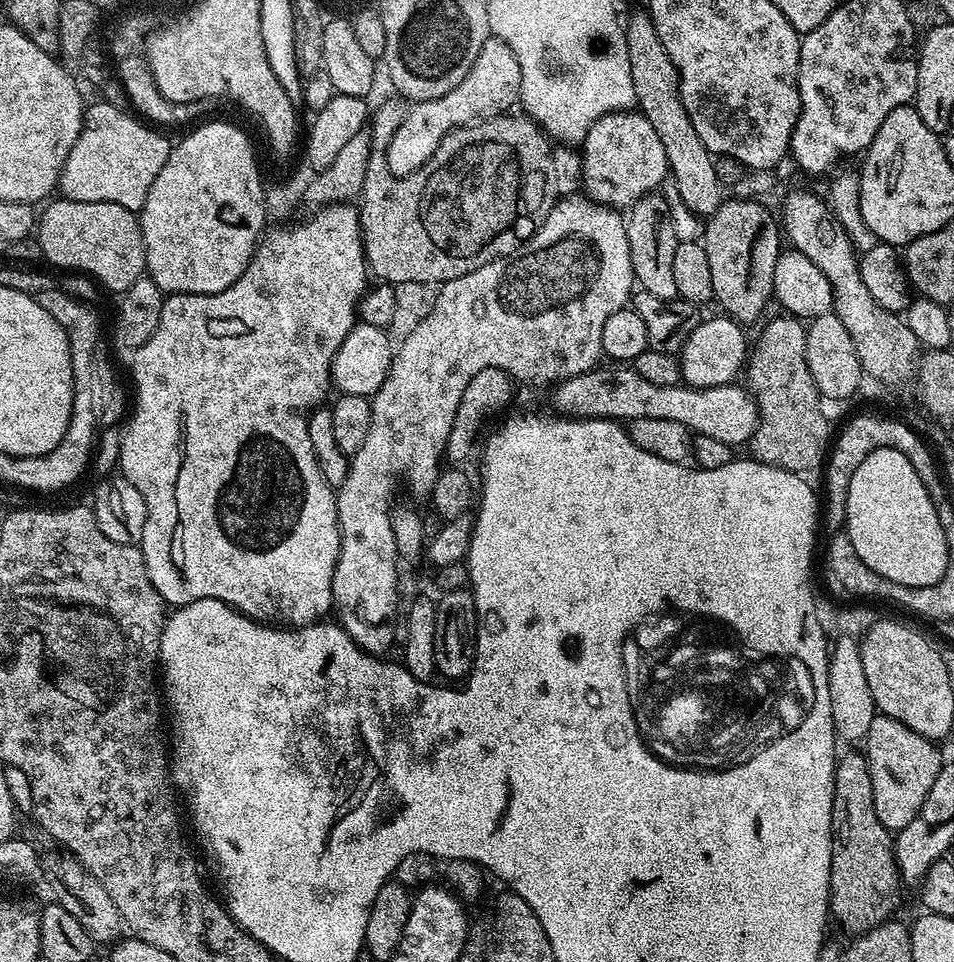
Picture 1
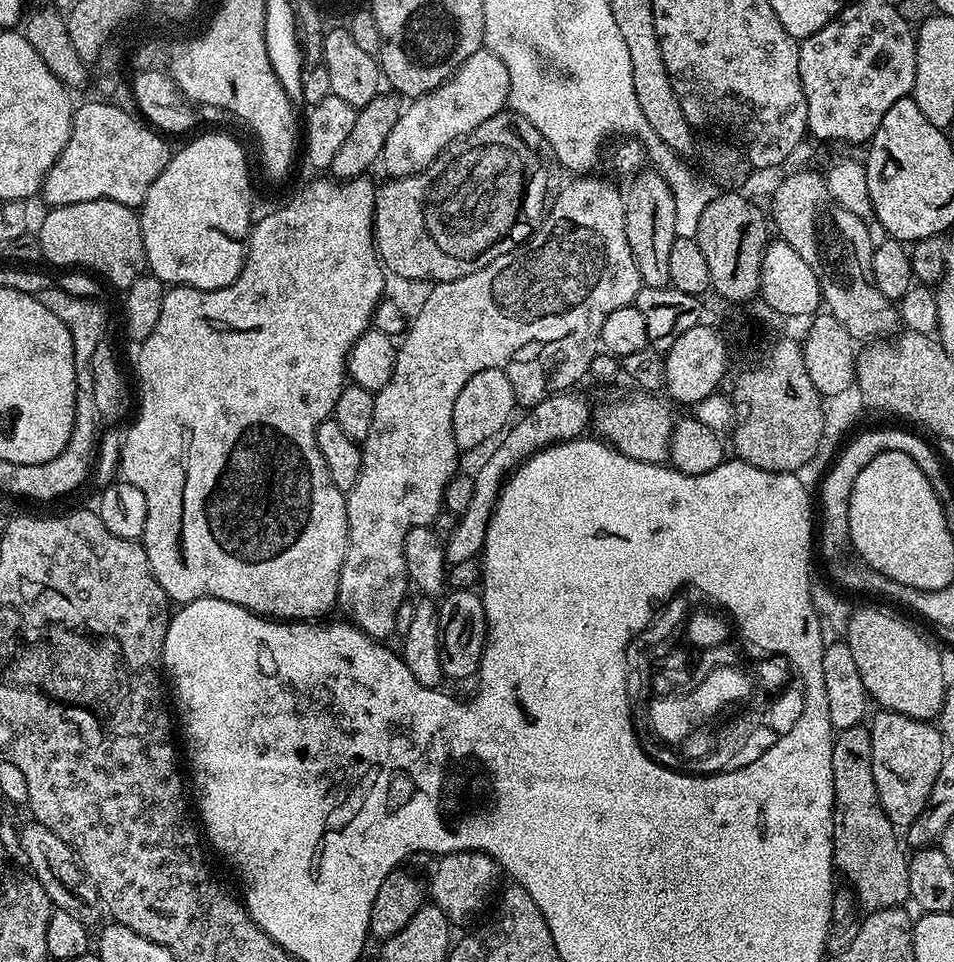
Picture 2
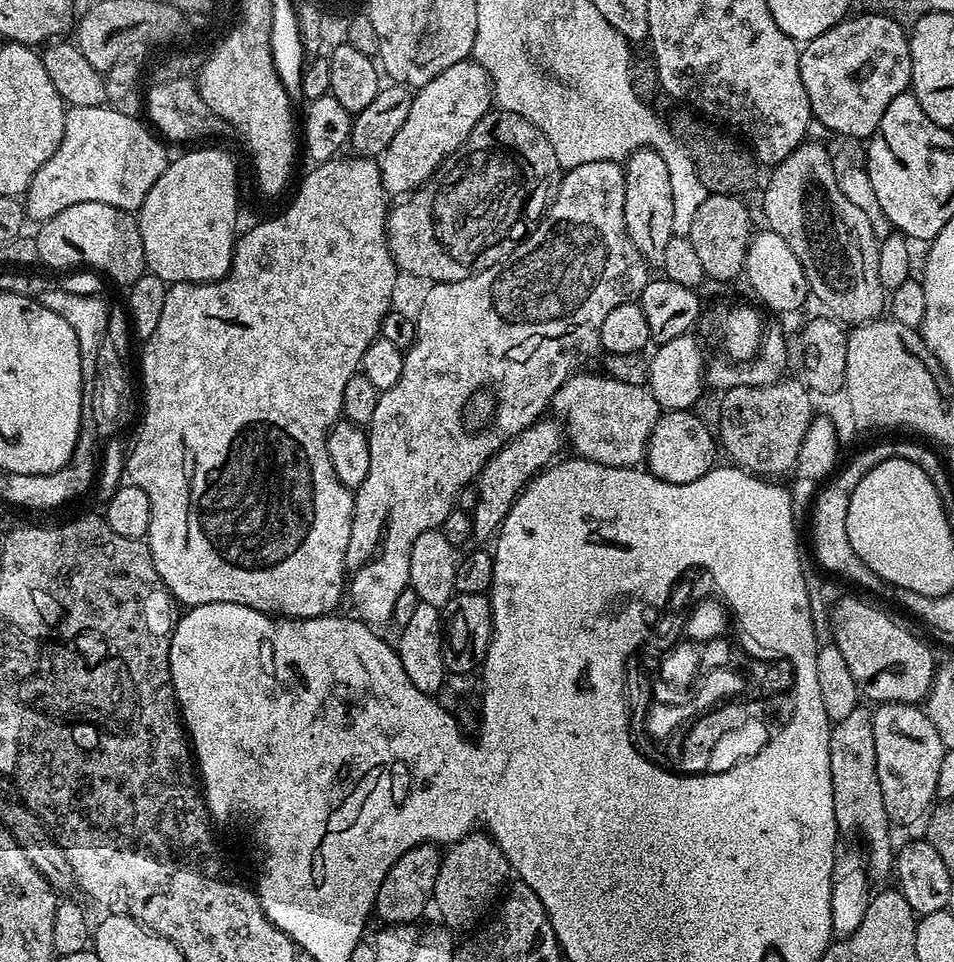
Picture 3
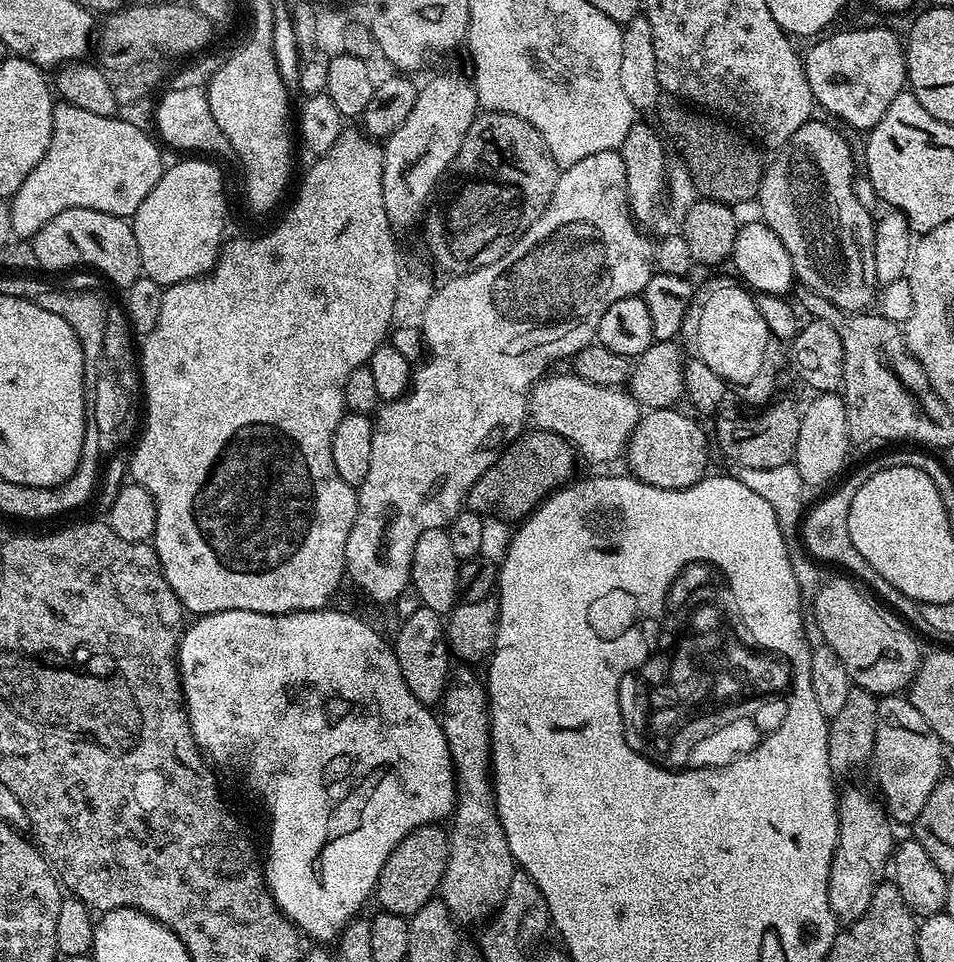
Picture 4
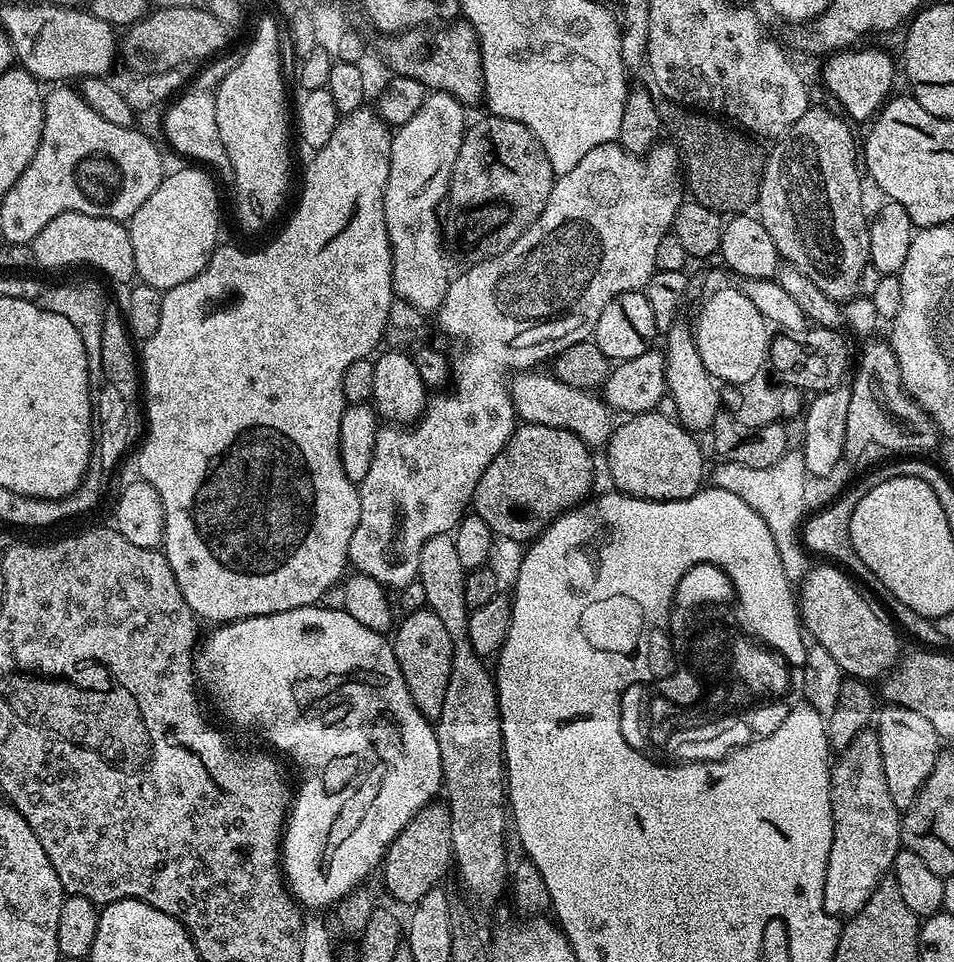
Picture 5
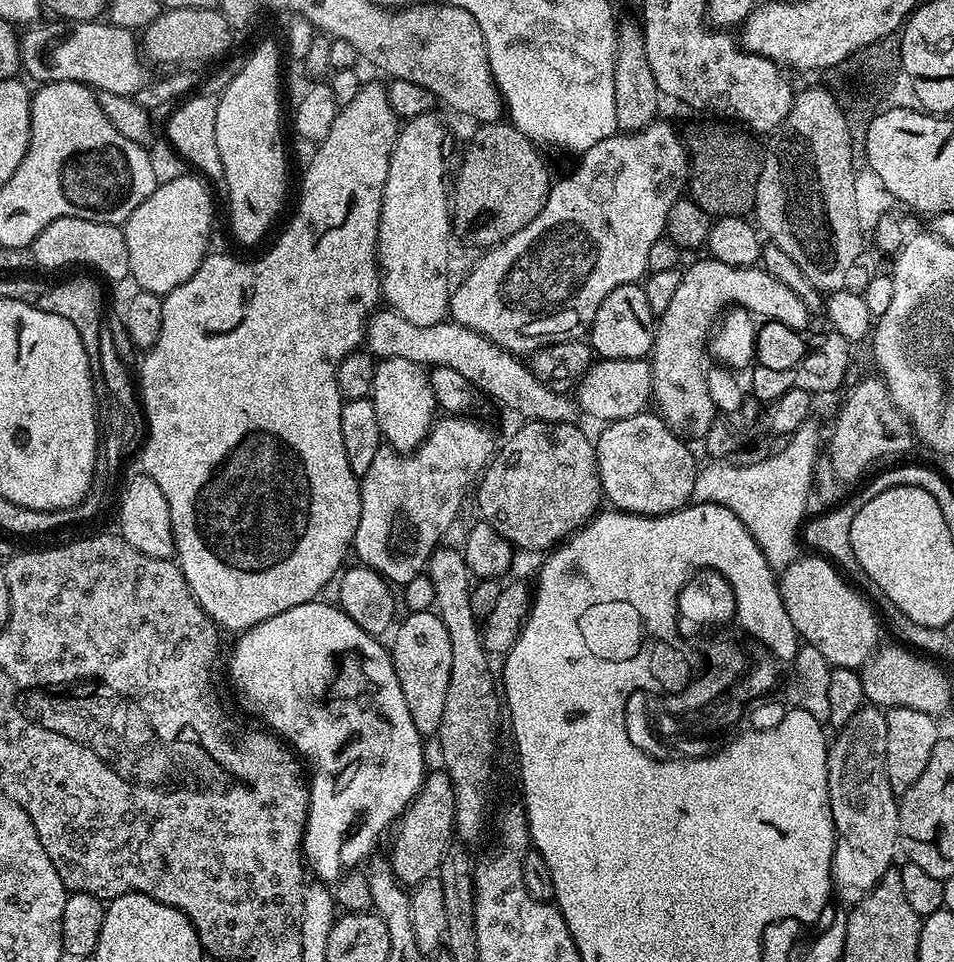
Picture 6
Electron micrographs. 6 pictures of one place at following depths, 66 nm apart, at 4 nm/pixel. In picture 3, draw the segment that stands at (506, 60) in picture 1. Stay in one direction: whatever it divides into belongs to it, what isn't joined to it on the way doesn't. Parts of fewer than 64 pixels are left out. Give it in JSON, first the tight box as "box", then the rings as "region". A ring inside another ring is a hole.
{"box":[378,58,493,198],"region":[[[471,58],[442,70],[438,78],[415,89],[410,115],[378,160],[385,193],[392,198],[403,198],[426,183],[439,170],[442,161],[466,142],[470,130],[493,104],[492,80],[481,64]]]}

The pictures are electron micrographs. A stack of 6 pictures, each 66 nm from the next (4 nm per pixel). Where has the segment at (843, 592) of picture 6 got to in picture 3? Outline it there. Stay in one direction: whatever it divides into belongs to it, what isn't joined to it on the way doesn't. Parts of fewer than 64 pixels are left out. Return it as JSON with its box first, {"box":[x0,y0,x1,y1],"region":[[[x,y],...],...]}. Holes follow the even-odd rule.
{"box":[830,596,938,705],"region":[[[844,596],[837,604],[835,601],[830,612],[831,620],[831,643],[842,650],[842,658],[846,666],[850,666],[850,674],[854,674],[854,682],[865,701],[914,705],[927,701],[938,660],[932,657],[931,650],[914,633],[907,632],[882,609],[856,596]]]}

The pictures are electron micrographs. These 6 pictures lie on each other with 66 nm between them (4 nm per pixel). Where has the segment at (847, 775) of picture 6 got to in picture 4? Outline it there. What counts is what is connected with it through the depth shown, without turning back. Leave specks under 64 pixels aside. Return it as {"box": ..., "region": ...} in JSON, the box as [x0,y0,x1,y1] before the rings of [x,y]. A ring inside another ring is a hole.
{"box":[828,788,894,922],"region":[[[864,788],[843,789],[838,796],[840,825],[830,866],[828,897],[830,910],[840,922],[851,922],[866,914],[866,906],[870,906],[874,890],[885,879],[894,851],[890,817],[883,803],[873,796]]]}

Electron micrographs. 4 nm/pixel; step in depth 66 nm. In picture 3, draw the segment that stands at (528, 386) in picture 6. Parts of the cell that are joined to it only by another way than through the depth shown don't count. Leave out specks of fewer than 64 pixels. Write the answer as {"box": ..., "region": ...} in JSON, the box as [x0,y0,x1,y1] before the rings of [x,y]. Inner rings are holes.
{"box":[550,372,662,468],"region":[[[583,372],[569,376],[552,395],[550,408],[562,421],[567,443],[572,443],[576,447],[575,455],[585,460],[593,460],[615,468],[634,468],[643,465],[648,455],[648,441],[652,439],[652,431],[662,415],[659,402],[653,398],[647,387],[626,386],[626,382],[618,382],[607,374],[595,376],[592,372]]]}

